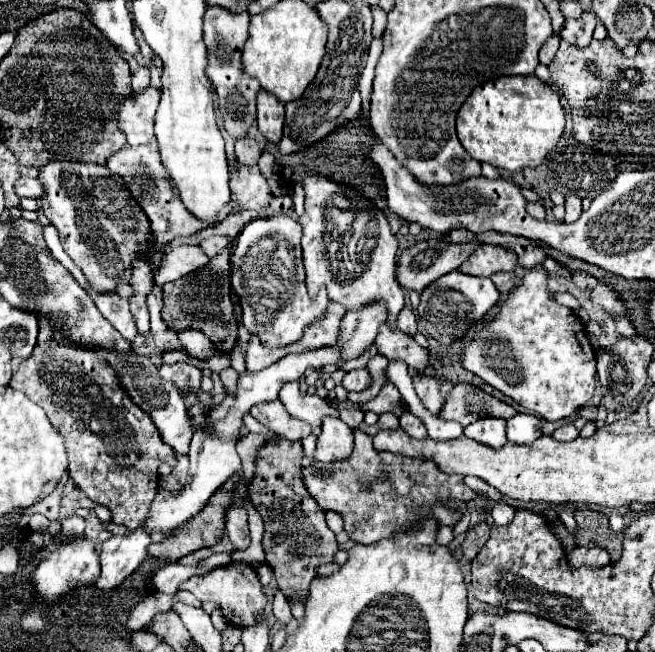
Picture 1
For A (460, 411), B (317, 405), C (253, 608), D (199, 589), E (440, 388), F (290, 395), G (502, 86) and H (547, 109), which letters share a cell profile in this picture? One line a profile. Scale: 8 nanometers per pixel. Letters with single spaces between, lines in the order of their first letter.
A
B F
C D
E
G H

